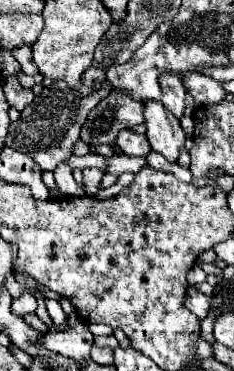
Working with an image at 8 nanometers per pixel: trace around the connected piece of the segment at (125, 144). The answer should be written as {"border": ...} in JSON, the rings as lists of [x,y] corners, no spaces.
{"border":[[[122,129],[116,137],[116,145],[124,155],[134,155],[134,157],[146,157],[152,149],[150,143],[144,135],[138,135],[130,129]]]}

